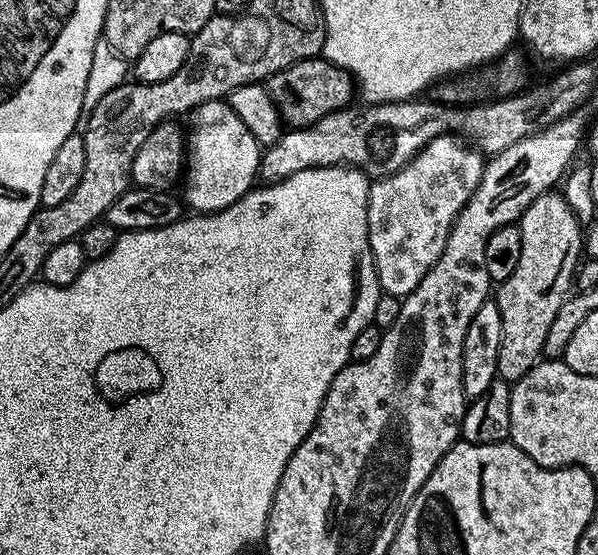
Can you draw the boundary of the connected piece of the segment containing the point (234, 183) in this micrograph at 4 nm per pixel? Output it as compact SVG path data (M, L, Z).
M213 99L211 101L204 102L199 105L193 111L190 111L189 114L189 126L187 122L187 173L186 180L189 180L189 188L186 194L183 194L184 201L186 205L189 205L194 209L196 213L213 213L215 211L221 211L225 207L229 207L231 204L239 201L243 195L247 194L249 190L254 187L256 183L258 174L260 173L260 165L261 165L261 155L262 149L259 142L257 142L249 129L247 129L246 125L243 124L242 120L239 119L237 113L234 112L233 107L229 105L226 101L222 99Z

